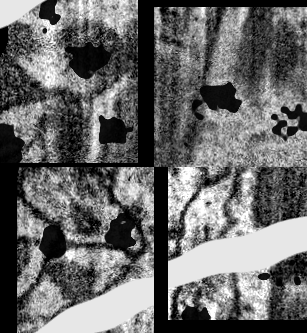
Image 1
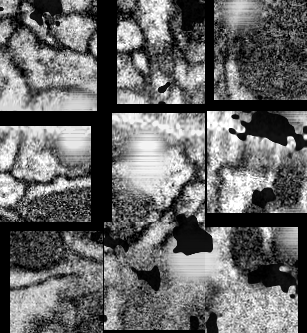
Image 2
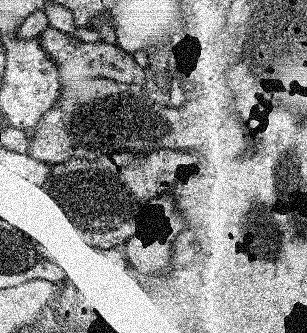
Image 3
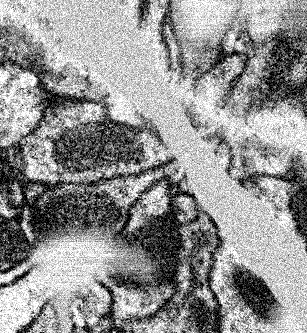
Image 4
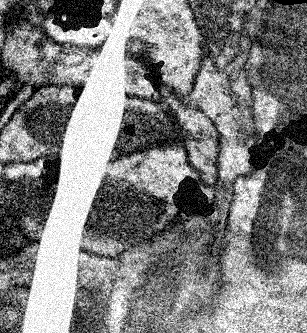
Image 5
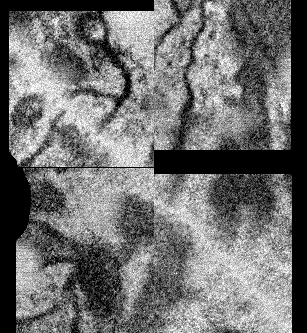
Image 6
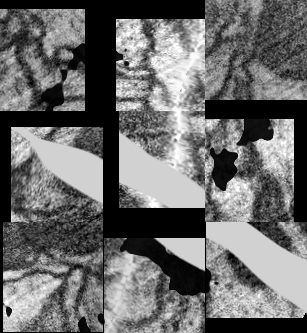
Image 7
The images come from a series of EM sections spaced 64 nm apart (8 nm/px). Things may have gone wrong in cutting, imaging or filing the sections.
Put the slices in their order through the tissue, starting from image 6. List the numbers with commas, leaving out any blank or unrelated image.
6, 1, 5, 2, 3, 7, 4

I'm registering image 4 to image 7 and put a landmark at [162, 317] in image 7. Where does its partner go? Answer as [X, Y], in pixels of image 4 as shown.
[170, 298]

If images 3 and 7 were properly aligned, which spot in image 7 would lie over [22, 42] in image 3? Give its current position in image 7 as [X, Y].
[0, 52]

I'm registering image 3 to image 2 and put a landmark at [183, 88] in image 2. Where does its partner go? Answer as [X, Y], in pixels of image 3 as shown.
[187, 97]

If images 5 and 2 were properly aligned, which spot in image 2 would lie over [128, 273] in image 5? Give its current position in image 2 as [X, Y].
[123, 269]

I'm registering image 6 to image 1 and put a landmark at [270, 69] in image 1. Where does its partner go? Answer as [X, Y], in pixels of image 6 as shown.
[244, 225]

